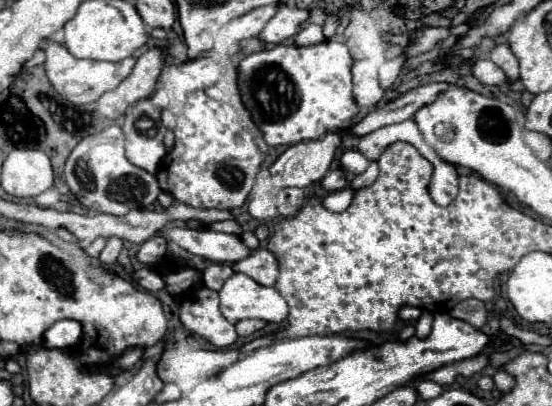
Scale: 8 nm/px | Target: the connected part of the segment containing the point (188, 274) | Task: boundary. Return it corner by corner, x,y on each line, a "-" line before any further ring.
183,267
183,269
177,269
169,275
163,275
163,279
165,279
167,291
171,295
183,295
183,293
191,291
193,287
197,287
197,283
201,283
203,273
193,267

